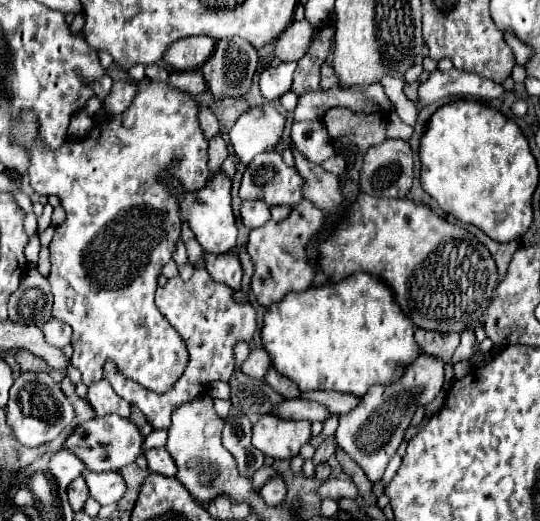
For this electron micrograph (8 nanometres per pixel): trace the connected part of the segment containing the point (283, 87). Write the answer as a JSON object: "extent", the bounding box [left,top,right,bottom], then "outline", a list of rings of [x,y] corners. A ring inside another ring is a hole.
{"extent":[259,63,297,99],"outline":[[[279,63],[277,67],[267,67],[259,81],[261,95],[265,99],[279,99],[283,93],[287,93],[291,89],[295,67],[297,63]]]}

